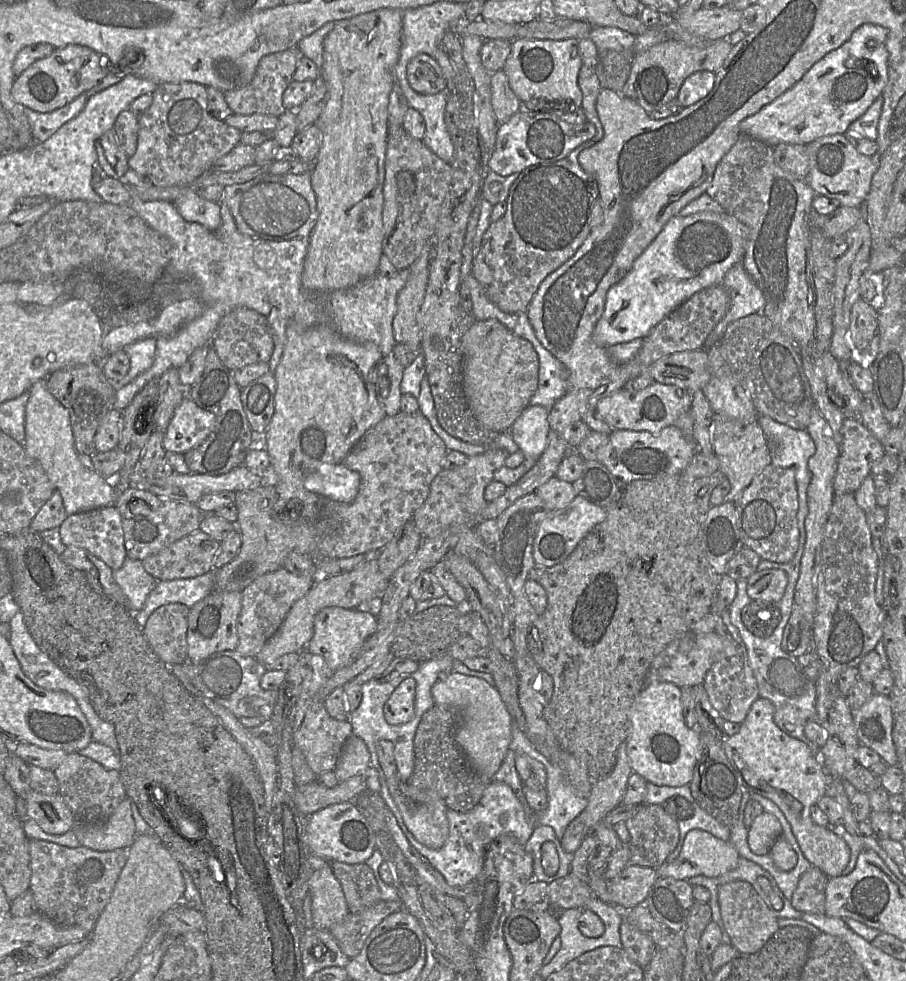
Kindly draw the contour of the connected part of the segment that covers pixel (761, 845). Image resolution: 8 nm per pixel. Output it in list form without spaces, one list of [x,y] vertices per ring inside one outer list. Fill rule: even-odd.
[[[763,811],[748,830],[749,847],[756,855],[767,855],[782,834],[779,820],[773,814]]]

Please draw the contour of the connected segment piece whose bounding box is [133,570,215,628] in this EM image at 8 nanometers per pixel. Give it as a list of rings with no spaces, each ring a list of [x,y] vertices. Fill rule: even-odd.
[[[215,570],[193,578],[158,581],[144,606],[133,614],[134,620],[143,628],[148,617],[157,608],[169,603],[180,603],[190,608],[214,589]]]

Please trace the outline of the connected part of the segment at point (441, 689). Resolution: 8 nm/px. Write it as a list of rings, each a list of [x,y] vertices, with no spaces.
[[[452,672],[431,689],[434,704],[457,712],[455,740],[469,765],[490,783],[509,750],[513,718],[498,690],[484,679]]]

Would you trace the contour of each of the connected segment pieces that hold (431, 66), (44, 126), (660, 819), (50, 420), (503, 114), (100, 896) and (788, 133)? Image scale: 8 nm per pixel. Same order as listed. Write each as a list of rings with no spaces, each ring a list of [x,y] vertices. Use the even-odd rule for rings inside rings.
[[[421,53],[407,65],[407,80],[419,94],[435,95],[447,89],[447,81],[434,57]]]
[[[87,92],[80,94],[73,101],[52,112],[41,113],[24,107],[34,137],[34,142],[45,142],[60,127],[75,118],[87,102]]]
[[[639,804],[631,818],[625,821],[630,834],[630,861],[634,865],[658,868],[676,848],[680,832],[678,821],[670,816],[661,805]]]
[[[47,379],[37,380],[29,391],[23,446],[27,455],[41,464],[55,490],[60,492],[67,515],[114,505],[117,499],[114,482],[94,471],[77,453],[69,412],[50,393]]]
[[[503,70],[492,74],[491,88],[492,107],[499,124],[506,122],[523,109],[522,102],[510,88],[507,75]]]
[[[30,839],[29,854],[30,890],[33,893],[37,911],[56,925],[80,926],[91,932],[112,896],[117,880],[126,863],[128,849],[97,851],[84,846],[70,848],[49,841]]]
[[[872,23],[861,25],[847,42],[815,63],[793,87],[744,119],[740,123],[741,134],[773,147],[781,143],[806,145],[821,137],[845,134],[849,126],[882,96],[888,83],[887,37],[885,27]],[[867,62],[879,65],[878,75],[877,71],[872,74]]]

